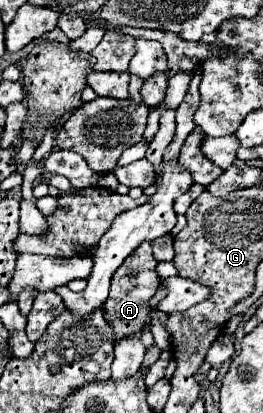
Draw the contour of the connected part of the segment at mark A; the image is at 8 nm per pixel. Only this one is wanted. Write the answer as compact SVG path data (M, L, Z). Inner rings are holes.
M146 243L146 245L140 245L130 257L126 257L126 261L114 273L112 285L110 285L110 295L108 295L106 303L102 305L102 311L104 311L106 323L112 327L116 341L142 333L144 329L150 327L150 321L152 321L150 313L156 311L156 307L150 307L150 299L156 293L156 287L160 285L160 277L156 273L156 263L158 261L152 257L152 247L150 247L150 243Z

